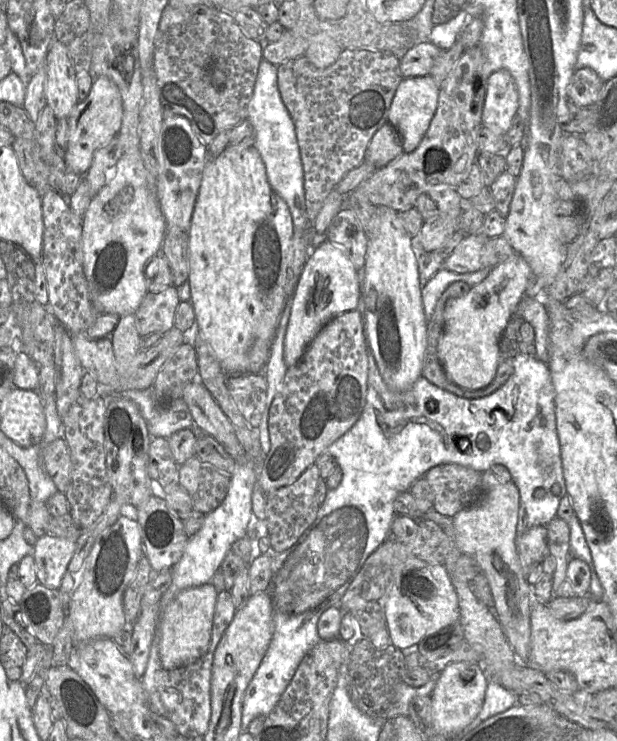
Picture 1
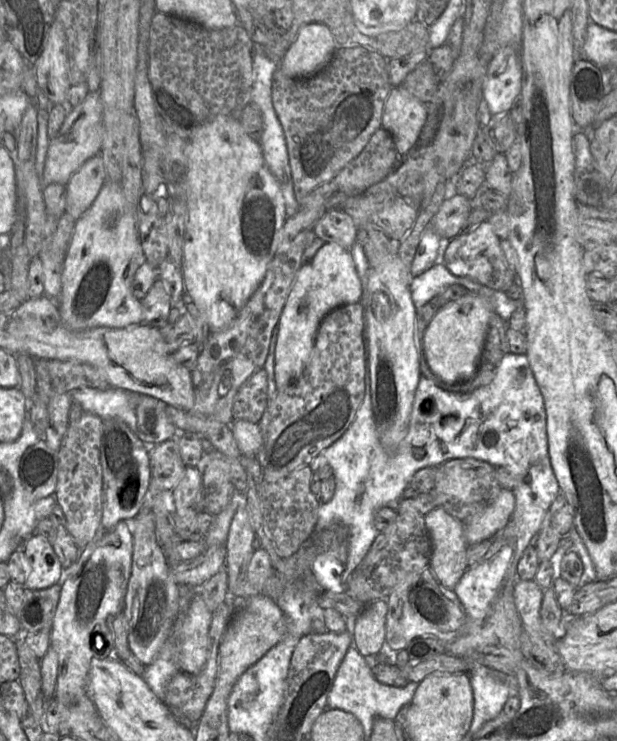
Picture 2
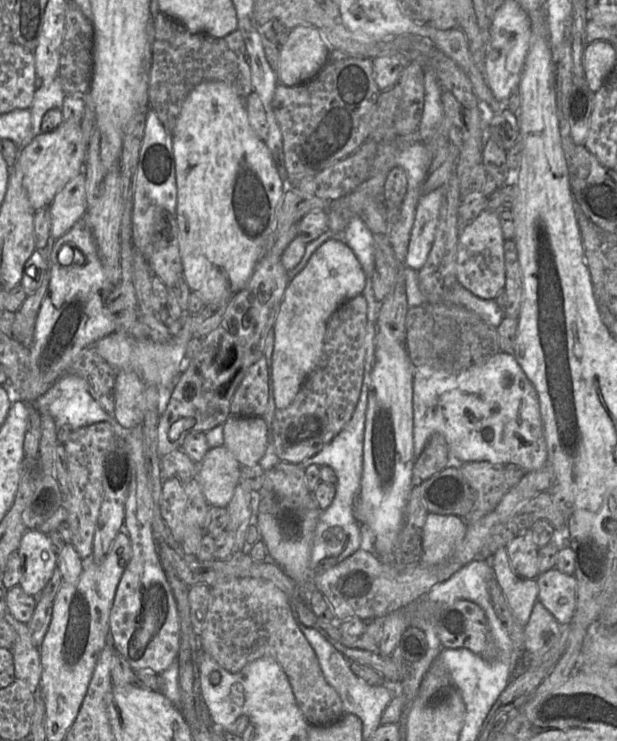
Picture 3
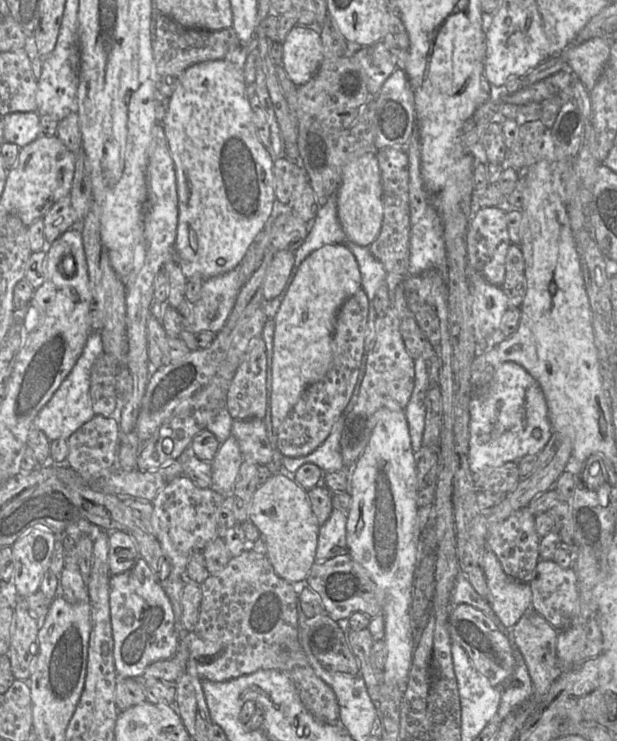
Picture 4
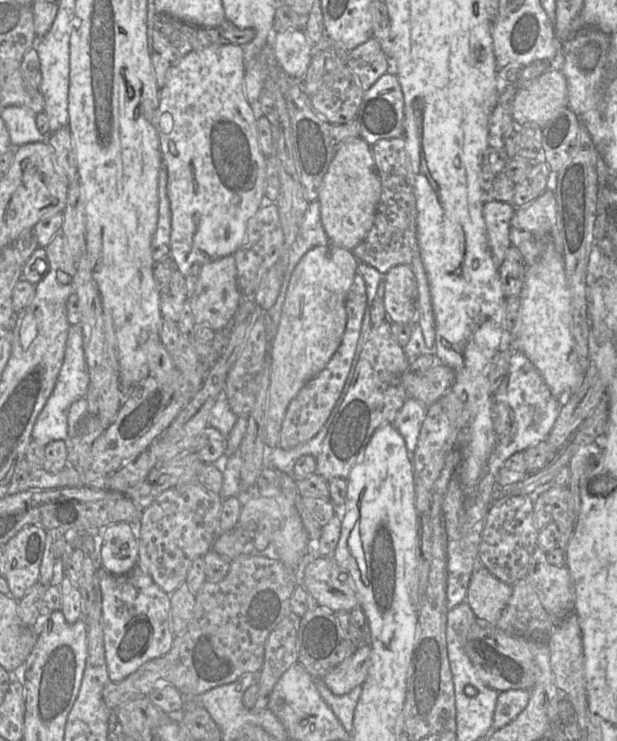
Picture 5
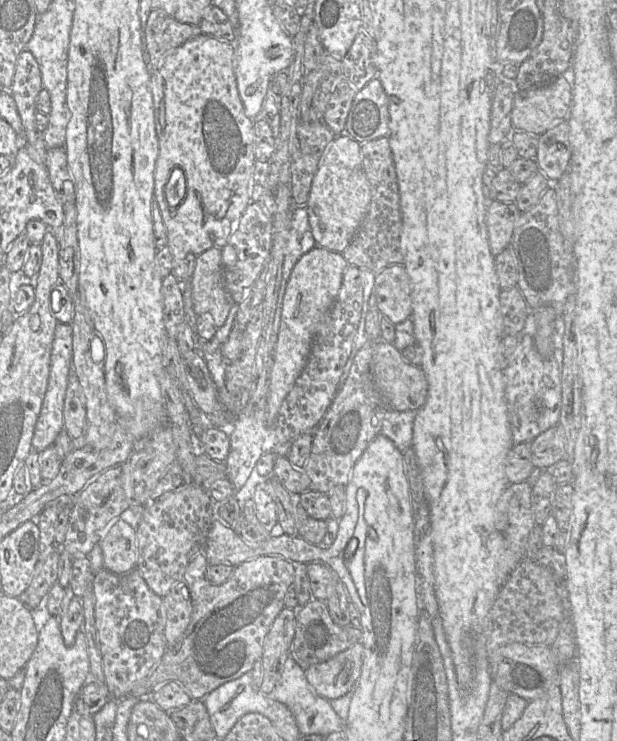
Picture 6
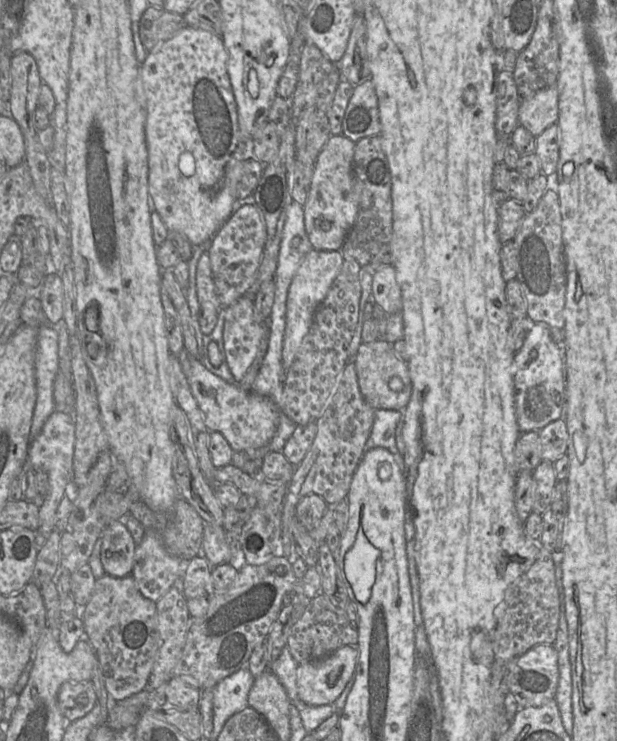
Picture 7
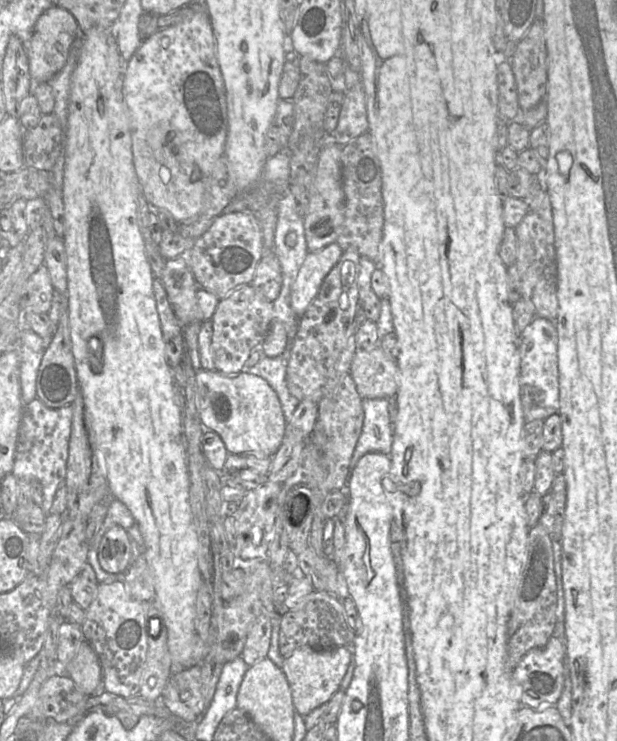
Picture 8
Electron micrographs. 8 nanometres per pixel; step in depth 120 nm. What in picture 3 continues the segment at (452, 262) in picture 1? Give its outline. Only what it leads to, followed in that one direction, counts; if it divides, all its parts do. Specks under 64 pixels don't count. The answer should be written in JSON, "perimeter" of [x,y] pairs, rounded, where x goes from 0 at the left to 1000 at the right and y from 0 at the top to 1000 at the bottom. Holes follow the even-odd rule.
{"perimeter":[[[784,283],[767,298],[749,305],[742,318],[739,344],[741,379],[781,404],[802,404],[820,381],[817,327],[807,286]]]}

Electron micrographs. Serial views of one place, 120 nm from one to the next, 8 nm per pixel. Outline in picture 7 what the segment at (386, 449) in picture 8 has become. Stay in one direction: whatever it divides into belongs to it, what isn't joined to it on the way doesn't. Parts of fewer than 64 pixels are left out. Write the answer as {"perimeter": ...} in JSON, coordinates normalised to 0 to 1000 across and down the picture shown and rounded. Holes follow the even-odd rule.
{"perimeter":[[[609,552],[601,584],[592,609],[619,603],[635,613],[648,611],[642,595],[642,578],[653,567],[653,555]]]}

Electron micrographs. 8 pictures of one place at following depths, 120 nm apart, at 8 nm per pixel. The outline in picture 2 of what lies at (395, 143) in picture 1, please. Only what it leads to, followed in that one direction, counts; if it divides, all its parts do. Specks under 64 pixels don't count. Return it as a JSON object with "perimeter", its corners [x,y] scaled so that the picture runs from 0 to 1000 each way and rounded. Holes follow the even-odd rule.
{"perimeter":[[[616,171],[583,208],[536,244],[545,248],[546,259],[562,265],[583,263],[621,243],[640,227],[645,216],[647,209],[635,182]]]}

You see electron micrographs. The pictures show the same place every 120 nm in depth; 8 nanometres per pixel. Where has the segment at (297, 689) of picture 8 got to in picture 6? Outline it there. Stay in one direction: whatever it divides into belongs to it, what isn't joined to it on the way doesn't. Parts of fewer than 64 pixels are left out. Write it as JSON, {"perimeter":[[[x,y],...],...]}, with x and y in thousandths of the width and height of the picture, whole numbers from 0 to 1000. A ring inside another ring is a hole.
{"perimeter":[[[579,868],[528,892],[504,897],[494,904],[498,919],[530,945],[558,939],[582,916],[588,879],[587,868]]]}

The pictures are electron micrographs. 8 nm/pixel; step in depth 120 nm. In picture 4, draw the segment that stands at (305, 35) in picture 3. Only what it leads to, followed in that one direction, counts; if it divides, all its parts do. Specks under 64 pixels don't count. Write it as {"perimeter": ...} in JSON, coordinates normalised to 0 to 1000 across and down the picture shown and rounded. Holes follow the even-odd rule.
{"perimeter":[[[480,34],[457,57],[459,90],[475,113],[496,113],[525,82],[514,36]]]}

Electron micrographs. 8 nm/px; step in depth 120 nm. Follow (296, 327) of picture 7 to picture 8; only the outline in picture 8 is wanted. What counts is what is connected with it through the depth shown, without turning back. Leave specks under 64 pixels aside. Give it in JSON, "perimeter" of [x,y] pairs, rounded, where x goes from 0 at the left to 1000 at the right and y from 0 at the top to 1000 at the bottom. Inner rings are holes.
{"perimeter":[[[536,328],[514,340],[498,341],[470,393],[470,412],[485,429],[496,421],[525,375],[554,343],[556,339],[546,328]]]}

